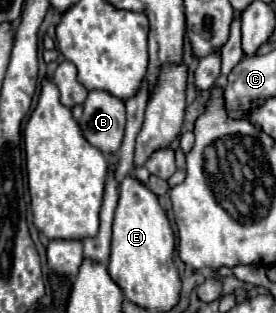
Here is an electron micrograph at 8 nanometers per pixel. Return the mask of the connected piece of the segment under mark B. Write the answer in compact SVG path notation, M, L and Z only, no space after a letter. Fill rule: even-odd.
M96 90L88 94L78 126L82 130L82 136L94 148L98 148L102 154L118 152L124 136L124 124L126 110L122 100Z

